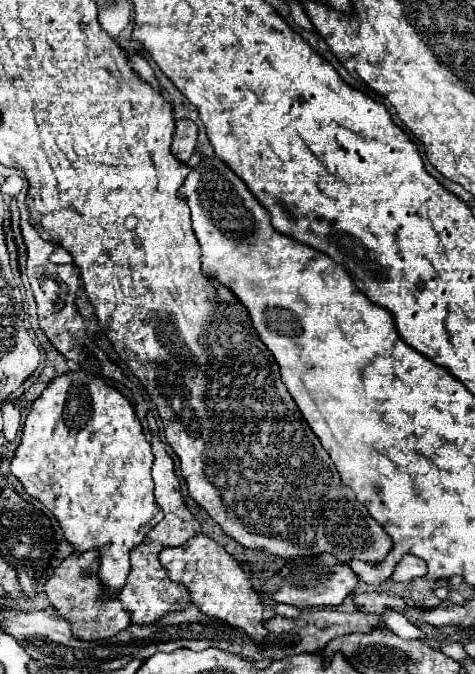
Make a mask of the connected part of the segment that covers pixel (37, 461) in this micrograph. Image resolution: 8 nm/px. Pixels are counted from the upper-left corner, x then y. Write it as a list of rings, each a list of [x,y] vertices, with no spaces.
[[[87,354],[87,356],[81,360],[81,370],[71,370],[71,372],[67,372],[67,374],[55,376],[55,378],[47,384],[47,388],[43,390],[43,394],[33,402],[31,412],[29,412],[29,416],[27,416],[27,420],[25,420],[21,444],[19,444],[19,448],[17,448],[17,452],[15,452],[13,460],[11,460],[11,474],[21,480],[21,484],[23,484],[23,488],[25,488],[27,494],[31,494],[33,498],[41,500],[41,502],[53,512],[53,516],[59,520],[59,524],[61,524],[61,528],[63,528],[63,532],[65,532],[65,538],[67,538],[71,544],[75,544],[75,550],[85,552],[85,550],[97,548],[97,550],[101,552],[101,566],[99,566],[97,576],[103,580],[103,586],[105,586],[105,592],[107,592],[107,594],[117,594],[119,588],[125,584],[125,578],[127,578],[127,574],[129,574],[129,552],[131,552],[131,548],[145,540],[147,532],[149,532],[151,528],[155,528],[155,526],[161,522],[163,514],[161,514],[161,510],[159,510],[159,506],[157,506],[157,500],[155,500],[155,494],[153,494],[153,478],[151,478],[153,454],[151,454],[151,444],[145,440],[141,422],[139,422],[139,418],[137,418],[135,408],[131,406],[131,402],[129,402],[117,388],[113,388],[113,386],[107,384],[107,380],[105,380],[105,376],[101,374],[99,368],[101,368],[101,362],[99,362],[95,356]]]

